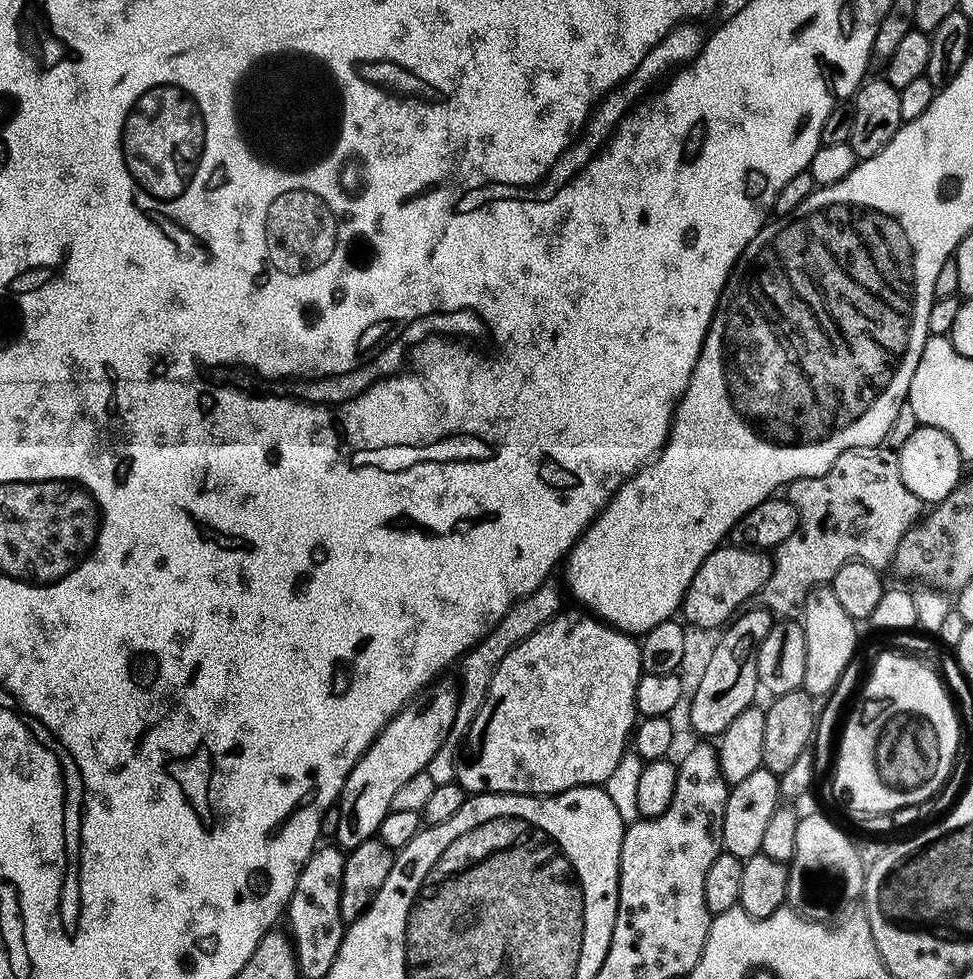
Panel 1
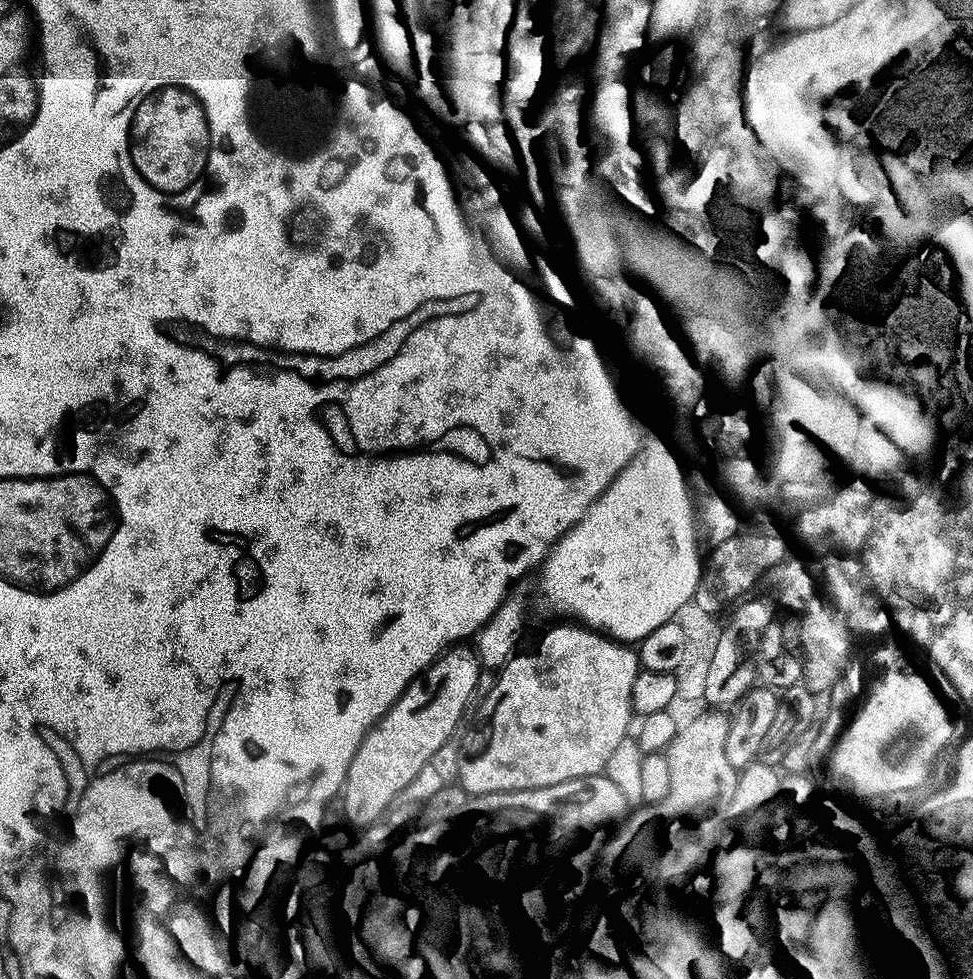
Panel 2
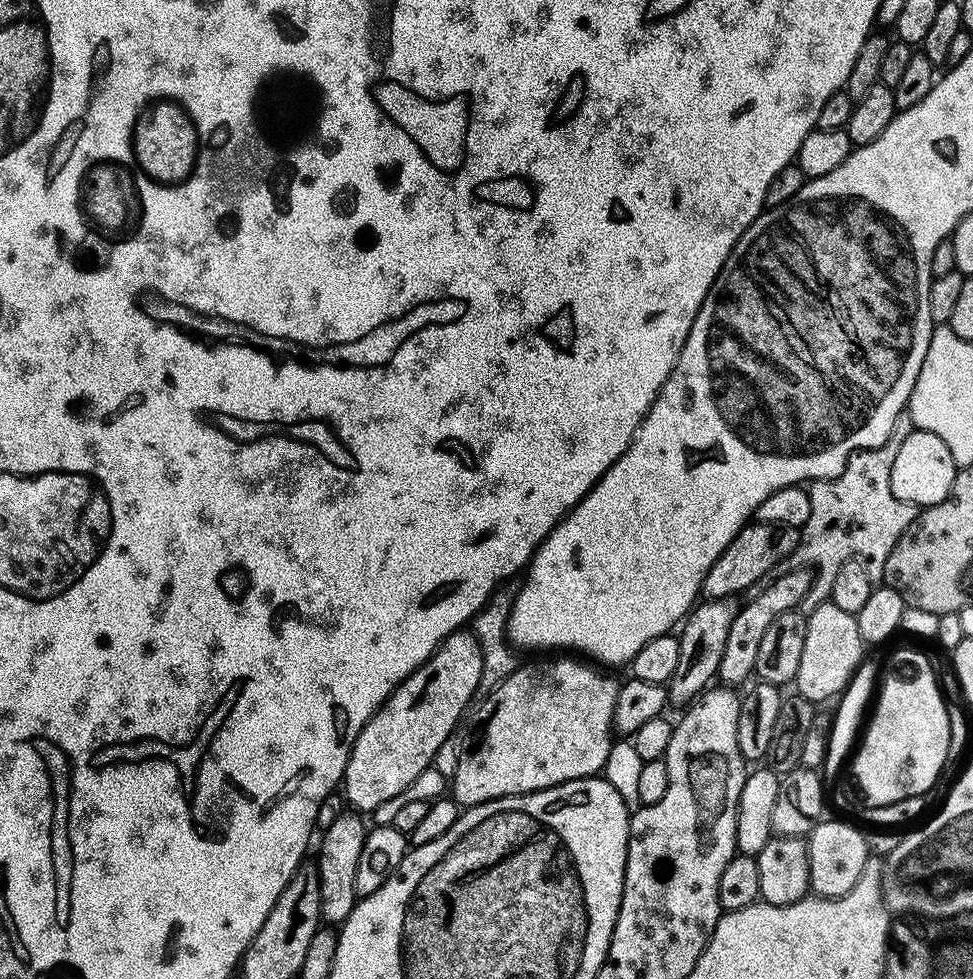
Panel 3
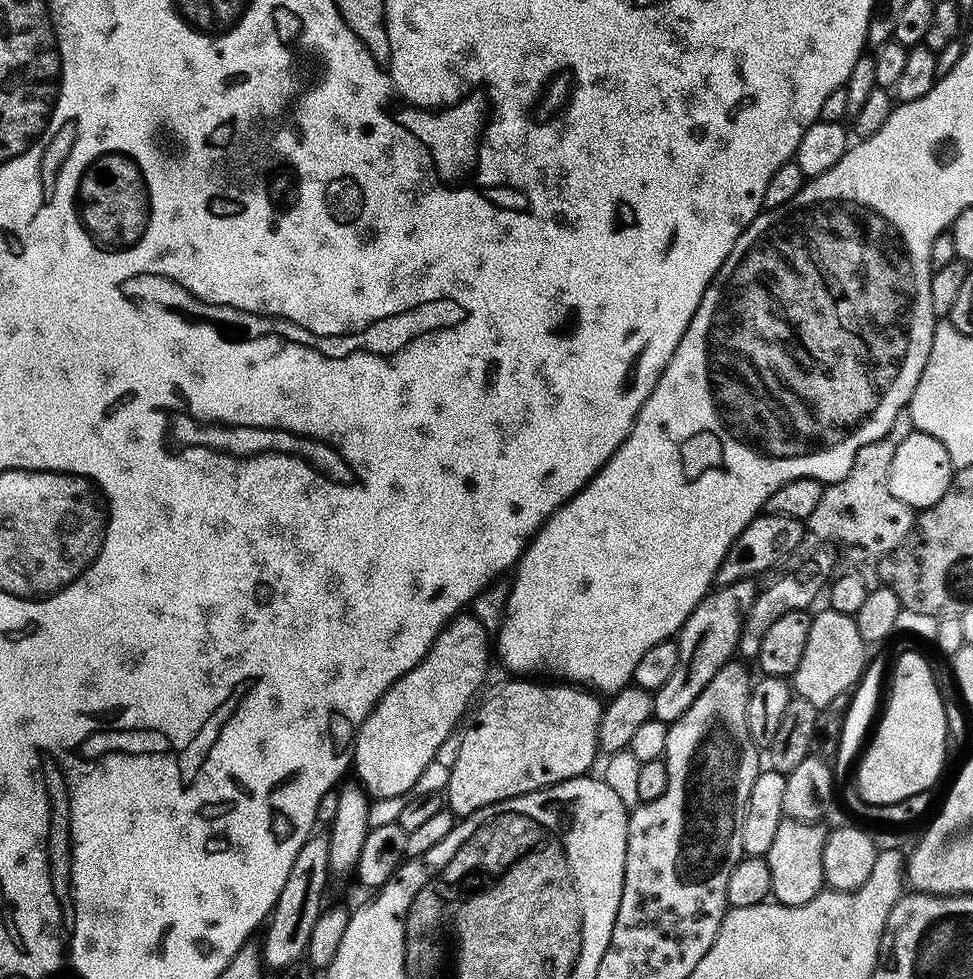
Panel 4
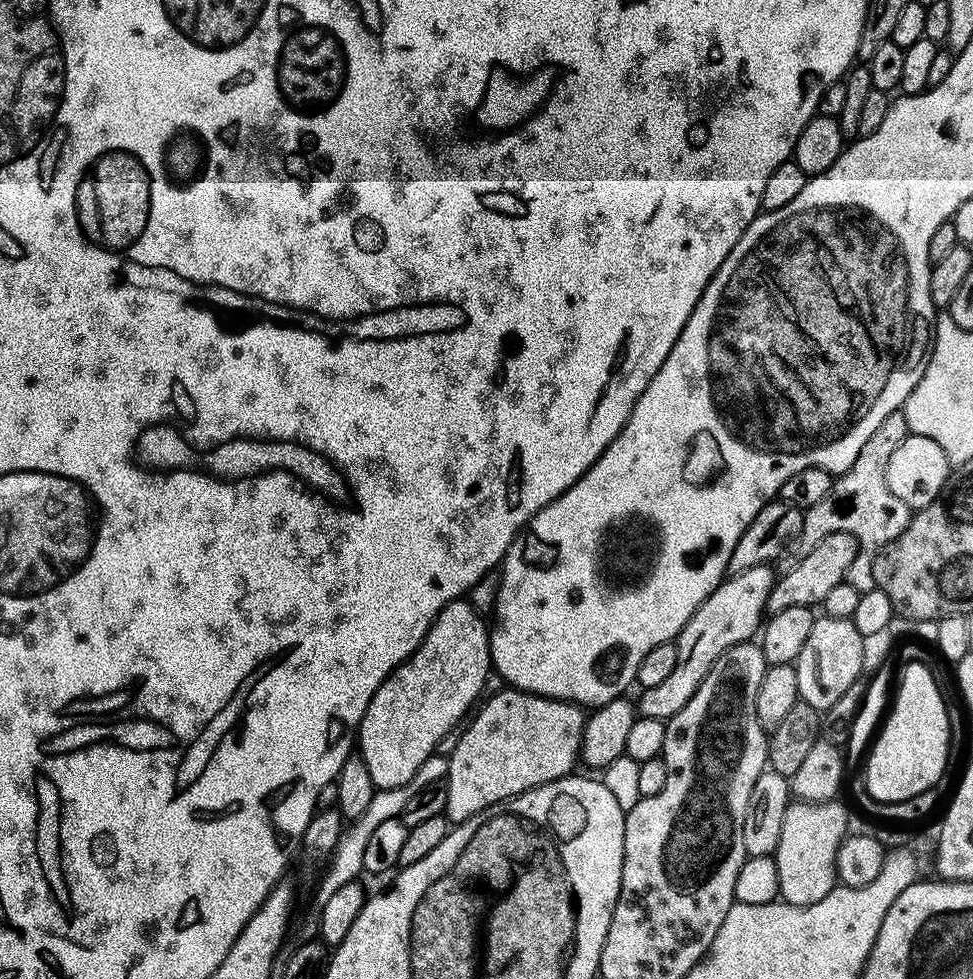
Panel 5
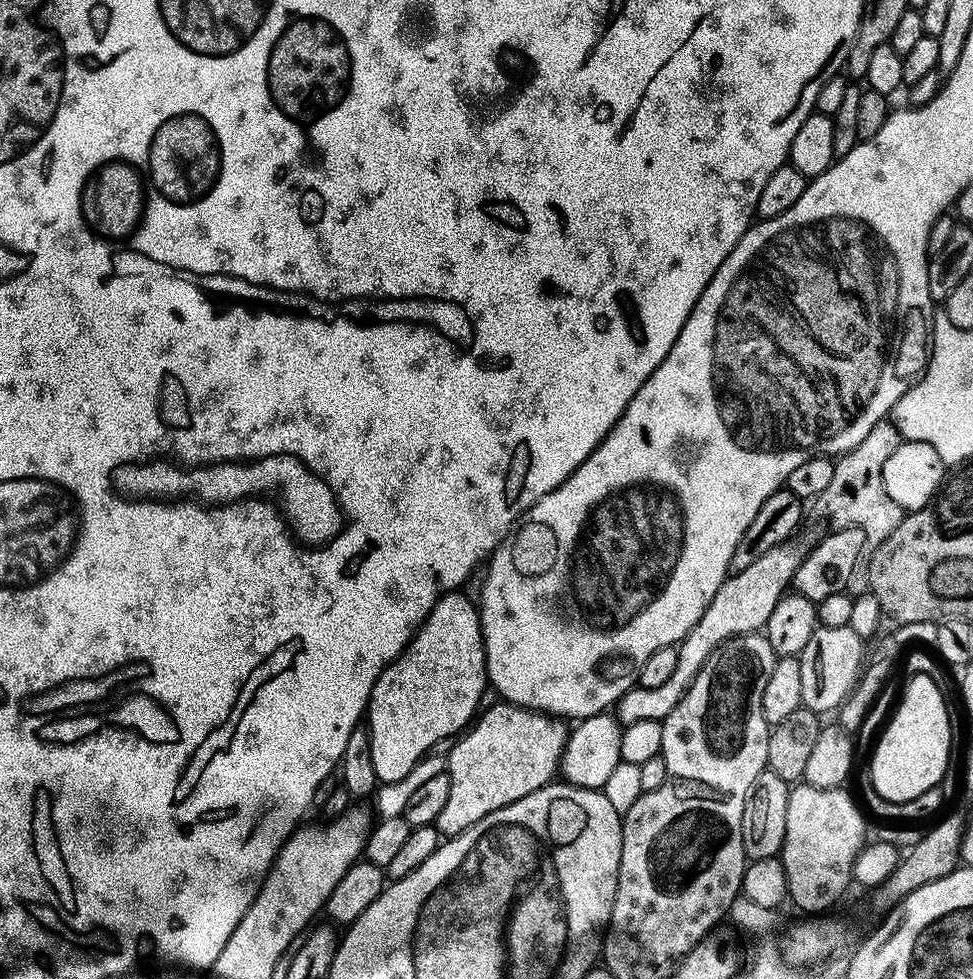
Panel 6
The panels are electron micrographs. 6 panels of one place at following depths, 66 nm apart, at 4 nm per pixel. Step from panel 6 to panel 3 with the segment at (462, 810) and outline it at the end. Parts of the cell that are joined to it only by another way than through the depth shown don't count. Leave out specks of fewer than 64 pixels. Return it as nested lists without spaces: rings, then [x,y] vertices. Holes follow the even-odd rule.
[[[552,660],[549,664],[536,664],[533,668],[517,667],[505,680],[492,692],[485,695],[480,701],[480,709],[476,712],[476,721],[472,724],[472,733],[466,736],[466,747],[461,751],[456,770],[450,777],[450,796],[460,805],[461,809],[469,808],[475,804],[481,804],[487,800],[500,800],[504,796],[524,796],[528,792],[537,792],[543,788],[553,788],[559,784],[565,784],[571,780],[584,780],[587,776],[595,776],[601,771],[610,754],[614,743],[614,729],[612,715],[614,714],[614,702],[618,691],[617,681],[603,676],[591,663],[579,664],[576,660]]]

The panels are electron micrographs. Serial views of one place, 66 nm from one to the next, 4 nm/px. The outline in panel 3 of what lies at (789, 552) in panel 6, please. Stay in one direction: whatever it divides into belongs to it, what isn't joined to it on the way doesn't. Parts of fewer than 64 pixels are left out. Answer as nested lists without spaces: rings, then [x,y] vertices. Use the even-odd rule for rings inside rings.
[[[732,598],[704,600],[697,603],[683,621],[678,632],[680,637],[678,670],[674,670],[672,679],[666,685],[668,699],[673,705],[675,703],[687,705],[689,702],[695,701],[717,679],[722,654],[726,650],[726,640],[730,638],[730,626],[738,611],[736,603],[737,601]]]

